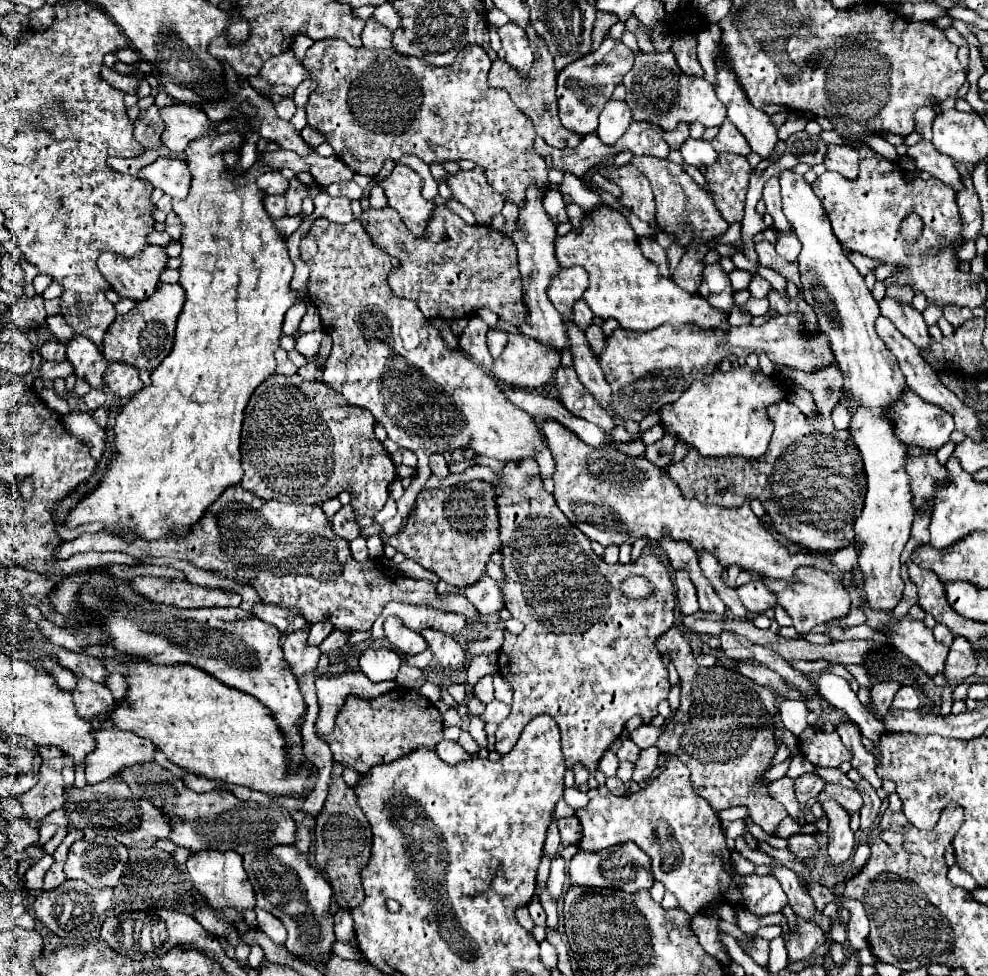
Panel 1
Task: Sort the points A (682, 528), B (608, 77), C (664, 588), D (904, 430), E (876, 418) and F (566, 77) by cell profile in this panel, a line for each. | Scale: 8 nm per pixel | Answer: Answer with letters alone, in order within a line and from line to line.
A
B F
C
D
E

